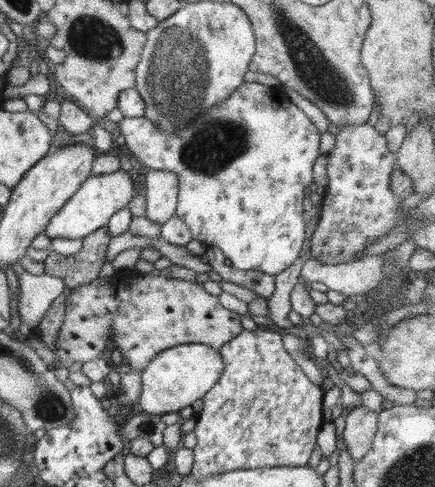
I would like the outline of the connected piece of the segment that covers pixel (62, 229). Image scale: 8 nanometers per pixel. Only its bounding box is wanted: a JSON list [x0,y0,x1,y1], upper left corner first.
[44,170,134,240]

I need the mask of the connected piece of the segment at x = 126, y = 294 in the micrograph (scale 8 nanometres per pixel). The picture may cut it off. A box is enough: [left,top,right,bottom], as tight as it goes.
[55,270,243,371]

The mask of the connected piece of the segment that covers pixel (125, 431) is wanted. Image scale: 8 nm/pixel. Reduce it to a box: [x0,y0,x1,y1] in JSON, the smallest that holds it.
[118,413,167,446]

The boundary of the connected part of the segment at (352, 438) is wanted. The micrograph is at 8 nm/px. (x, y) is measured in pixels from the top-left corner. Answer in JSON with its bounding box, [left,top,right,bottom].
[344,407,378,462]

